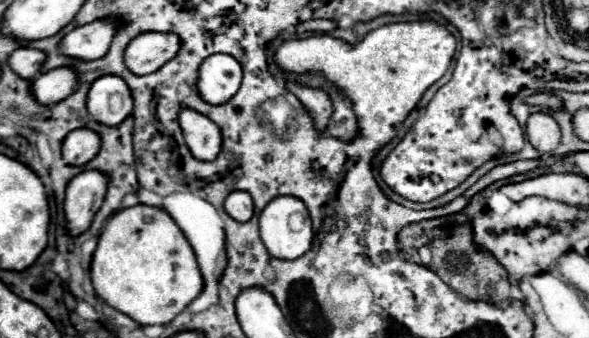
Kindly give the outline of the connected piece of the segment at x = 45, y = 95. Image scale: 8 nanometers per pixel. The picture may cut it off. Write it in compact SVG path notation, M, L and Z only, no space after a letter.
M60 66L50 72L38 74L32 80L32 94L40 104L48 106L72 96L78 90L78 86L80 86L78 72L70 66Z

